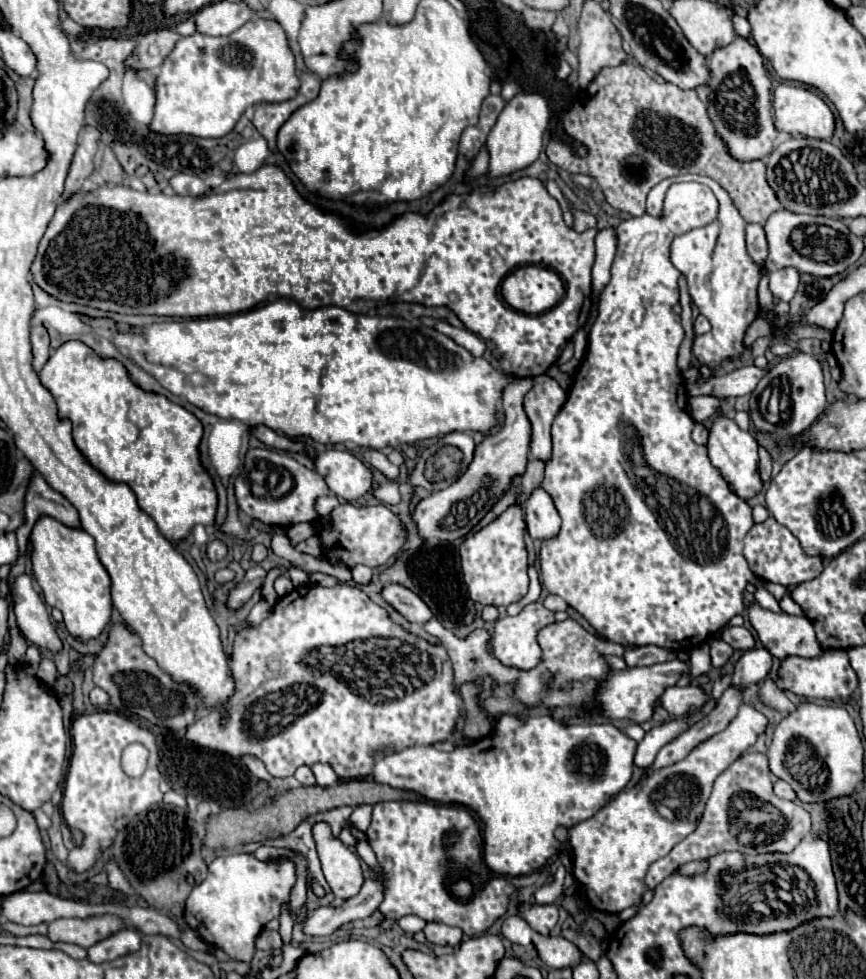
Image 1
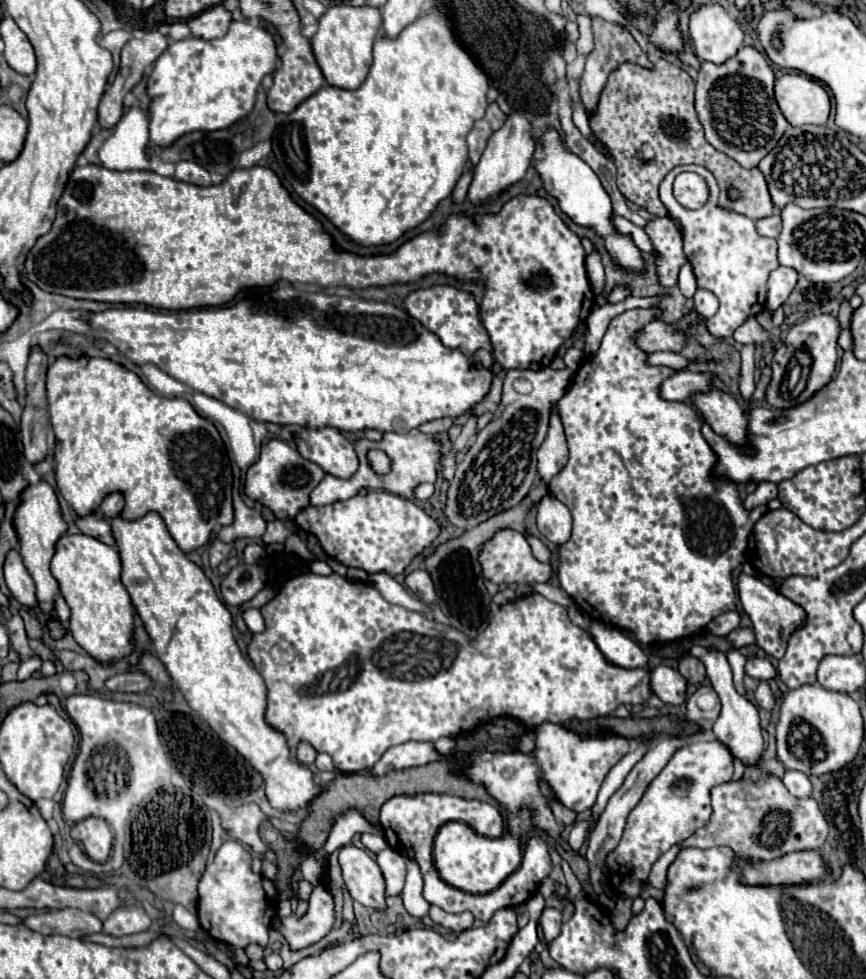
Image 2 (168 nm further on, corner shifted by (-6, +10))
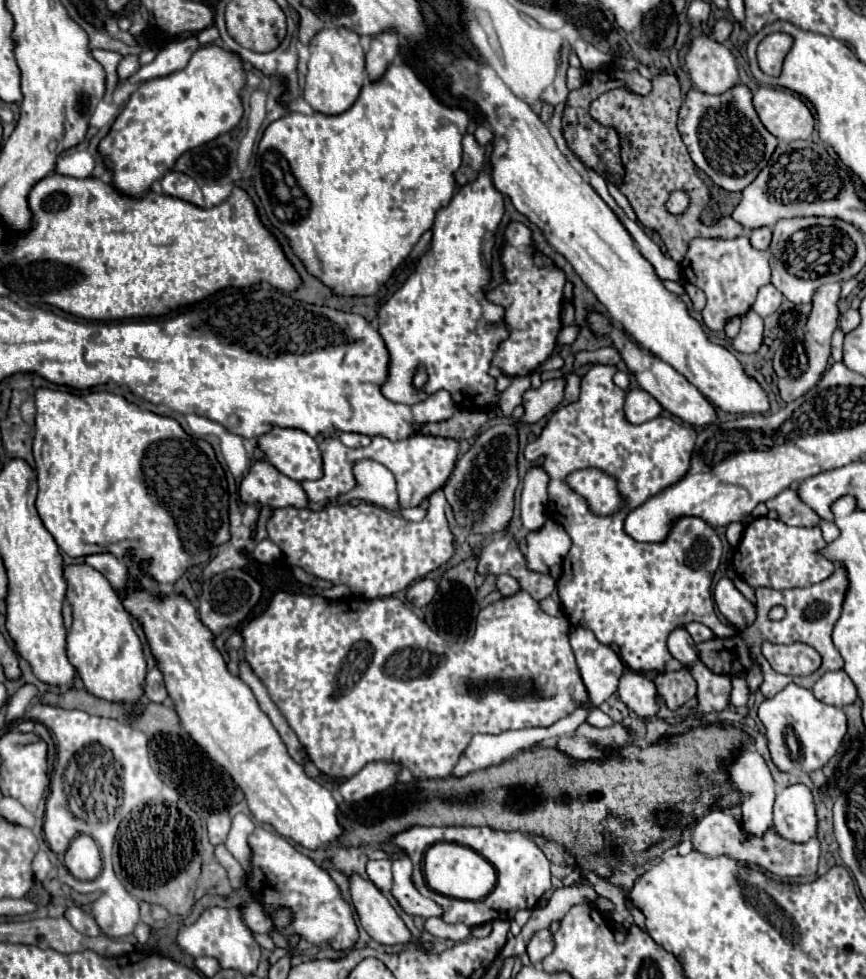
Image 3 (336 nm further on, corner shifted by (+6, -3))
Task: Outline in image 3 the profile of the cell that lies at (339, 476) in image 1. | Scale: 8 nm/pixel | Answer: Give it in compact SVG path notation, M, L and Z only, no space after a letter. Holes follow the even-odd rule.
M274 427L270 433L258 437L258 445L270 463L294 481L320 479L324 475L322 451L306 431Z

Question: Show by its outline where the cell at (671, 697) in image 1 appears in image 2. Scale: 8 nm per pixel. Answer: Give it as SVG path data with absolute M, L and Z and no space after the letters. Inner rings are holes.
M656 666L650 670L650 688L666 704L682 704L686 698L686 680L678 670L668 666Z

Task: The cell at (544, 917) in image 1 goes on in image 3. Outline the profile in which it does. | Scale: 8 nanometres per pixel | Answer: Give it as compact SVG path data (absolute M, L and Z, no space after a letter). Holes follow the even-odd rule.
M542 929L538 931L530 943L526 945L528 947L528 957L532 963L540 963L548 953L552 953L554 949L554 939L552 939L552 933L548 929Z

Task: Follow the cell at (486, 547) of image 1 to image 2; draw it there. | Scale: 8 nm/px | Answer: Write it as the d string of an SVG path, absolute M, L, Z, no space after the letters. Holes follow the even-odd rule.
M500 530L492 540L488 540L482 548L480 554L480 564L484 570L484 576L496 584L512 584L512 582L522 582L522 584L532 584L532 582L548 582L552 576L552 566L542 564L532 556L530 544L526 538L516 532L516 530Z

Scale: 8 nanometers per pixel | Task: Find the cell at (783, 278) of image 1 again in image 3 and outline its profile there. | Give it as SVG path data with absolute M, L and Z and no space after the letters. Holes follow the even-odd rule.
M764 285L760 287L758 291L758 297L756 297L756 303L752 305L752 309L760 315L760 317L768 317L772 315L784 301L784 295L774 287L774 285Z

